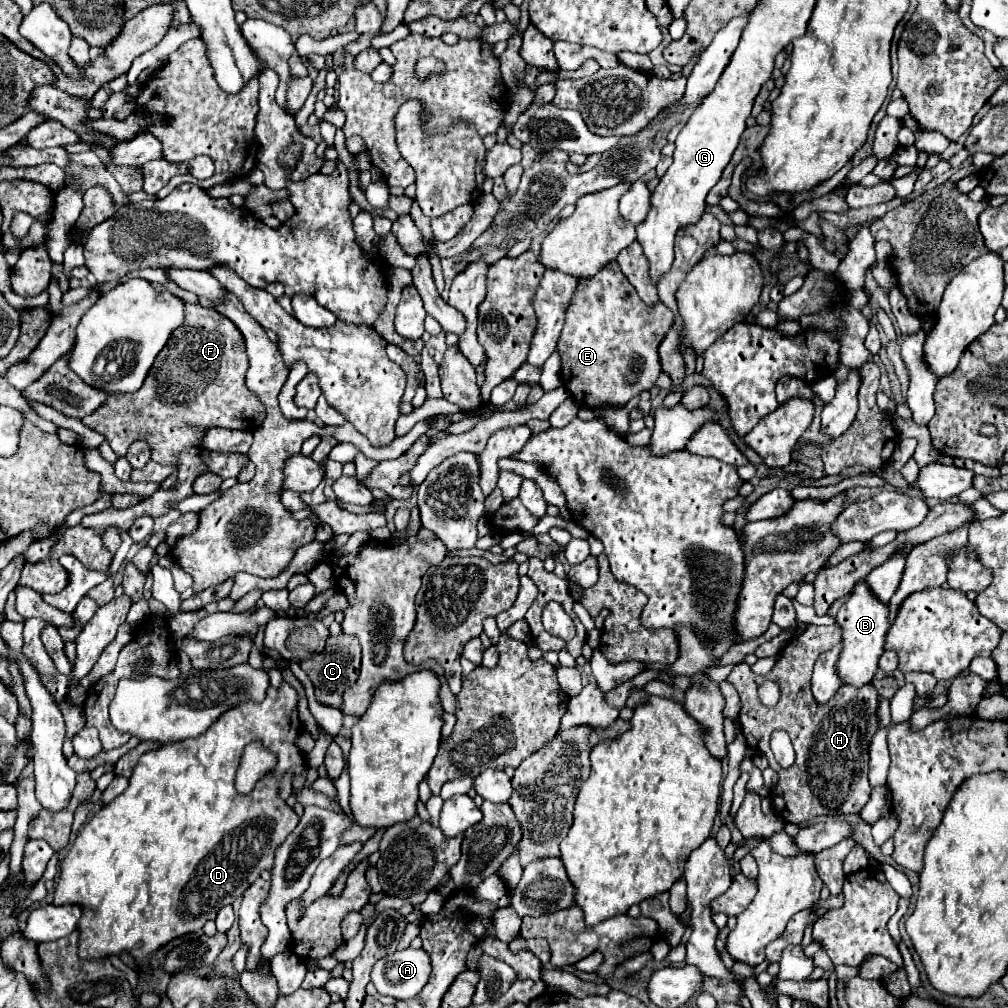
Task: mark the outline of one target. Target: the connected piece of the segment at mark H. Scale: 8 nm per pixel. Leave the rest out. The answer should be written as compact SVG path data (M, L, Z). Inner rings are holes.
M806 626L804 632L796 634L778 654L778 660L774 664L774 668L766 674L766 676L756 676L748 664L736 664L734 670L728 674L728 682L736 688L740 702L742 702L742 712L740 712L740 726L742 726L742 734L748 742L750 748L762 752L768 762L770 768L778 772L780 780L778 784L772 786L770 796L772 796L772 804L774 810L792 824L802 824L808 822L816 816L836 816L836 814L854 814L860 812L864 808L864 804L870 798L870 784L868 784L868 744L870 738L874 736L874 732L878 730L878 718L876 718L876 708L878 708L878 692L872 684L866 684L862 688L854 688L854 686L842 686L836 692L836 698L832 698L828 704L818 706L812 698L810 692L810 678L812 678L812 668L816 658L834 648L838 642L841 642L842 629L838 626ZM764 680L772 680L780 686L780 702L776 706L764 706L758 700L758 684ZM774 730L786 730L792 746L796 750L796 762L792 764L792 768L782 768L778 766L778 762L772 756L772 750L768 746L770 742L770 734Z

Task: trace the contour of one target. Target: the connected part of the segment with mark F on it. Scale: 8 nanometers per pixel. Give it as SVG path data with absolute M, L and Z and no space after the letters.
M184 302L184 324L176 328L176 332L172 332L168 346L160 350L160 356L156 356L156 364L152 364L152 372L148 372L142 388L126 396L108 394L106 402L96 412L82 418L82 422L92 430L104 434L118 456L126 456L126 450L134 440L144 440L150 444L154 462L170 464L176 468L180 450L200 448L198 442L202 438L204 428L258 428L262 424L262 420L266 418L266 410L262 402L252 396L252 392L246 388L246 370L246 344L236 326L212 308L202 308L200 304Z

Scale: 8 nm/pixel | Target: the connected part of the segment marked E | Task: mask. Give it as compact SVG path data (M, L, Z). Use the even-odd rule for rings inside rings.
M610 262L592 280L580 280L566 310L566 322L558 338L558 354L562 360L562 384L578 406L600 408L604 404L626 406L626 402L644 390L650 390L658 378L660 358L658 346L674 324L672 312L660 304L644 304L616 262Z

